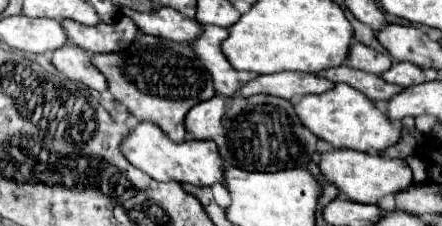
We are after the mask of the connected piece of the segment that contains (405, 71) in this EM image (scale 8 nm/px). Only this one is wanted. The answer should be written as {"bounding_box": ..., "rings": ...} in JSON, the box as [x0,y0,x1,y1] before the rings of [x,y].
{"bounding_box":[381,62,425,88],"rings":[[[399,62],[397,66],[393,66],[385,74],[381,74],[381,78],[385,82],[389,82],[389,84],[399,84],[403,88],[409,88],[409,86],[425,82],[423,70],[419,66],[413,66],[411,62]]]}

